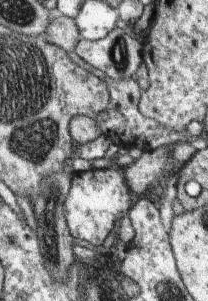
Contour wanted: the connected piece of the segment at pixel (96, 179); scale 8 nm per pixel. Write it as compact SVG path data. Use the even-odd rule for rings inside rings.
M117 165L102 170L75 173L64 203L64 215L72 237L100 247L111 233L116 221L129 214L134 200L132 191L126 185L124 169Z

